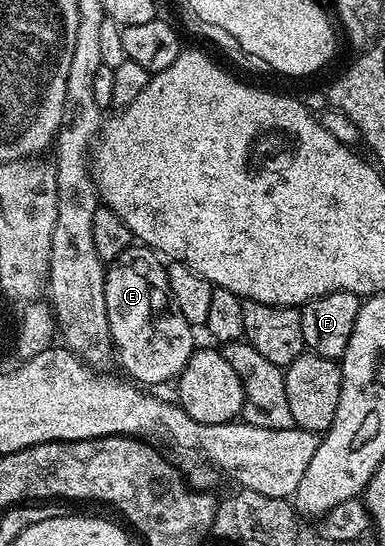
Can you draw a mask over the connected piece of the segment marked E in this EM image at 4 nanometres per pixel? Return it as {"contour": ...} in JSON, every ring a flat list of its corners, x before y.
{"contour":[[132,244,129,249,123,250,113,259,106,267,105,273,107,276,105,308,111,329,111,341,114,353,116,355,119,353,120,364,127,369,126,377,147,388,155,388,151,386,159,386,162,382,174,383,185,368,189,356,197,348,197,342,195,342,196,331,185,320,185,316,181,316,169,292,167,266,164,259,150,246]]}

